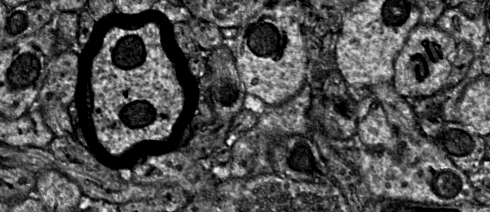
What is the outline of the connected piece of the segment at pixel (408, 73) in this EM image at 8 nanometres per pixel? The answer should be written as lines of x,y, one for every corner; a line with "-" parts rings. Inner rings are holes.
416,25
394,60
393,87
405,99
433,96
446,87
457,42
447,33
433,26

